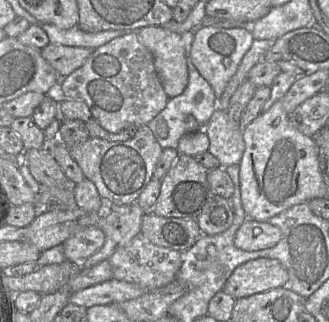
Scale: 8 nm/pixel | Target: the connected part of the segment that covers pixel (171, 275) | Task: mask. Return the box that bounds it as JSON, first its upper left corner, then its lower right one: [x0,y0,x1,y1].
[108,235,182,291]

